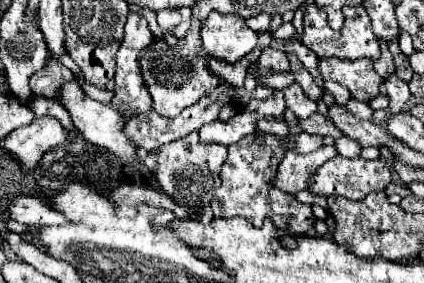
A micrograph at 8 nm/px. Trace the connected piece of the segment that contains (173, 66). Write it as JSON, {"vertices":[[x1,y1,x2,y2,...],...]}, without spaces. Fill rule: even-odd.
{"vertices":[[192,16,192,24,186,36,176,46,168,46,166,40,154,38,154,44,150,46,150,50,138,60,142,78,152,96,154,110,164,118,176,118,186,106,196,104,200,98,212,94,212,90,222,84,222,78,218,78,208,68,208,56,200,50,202,46,200,28,202,28,202,22,196,16]]}

